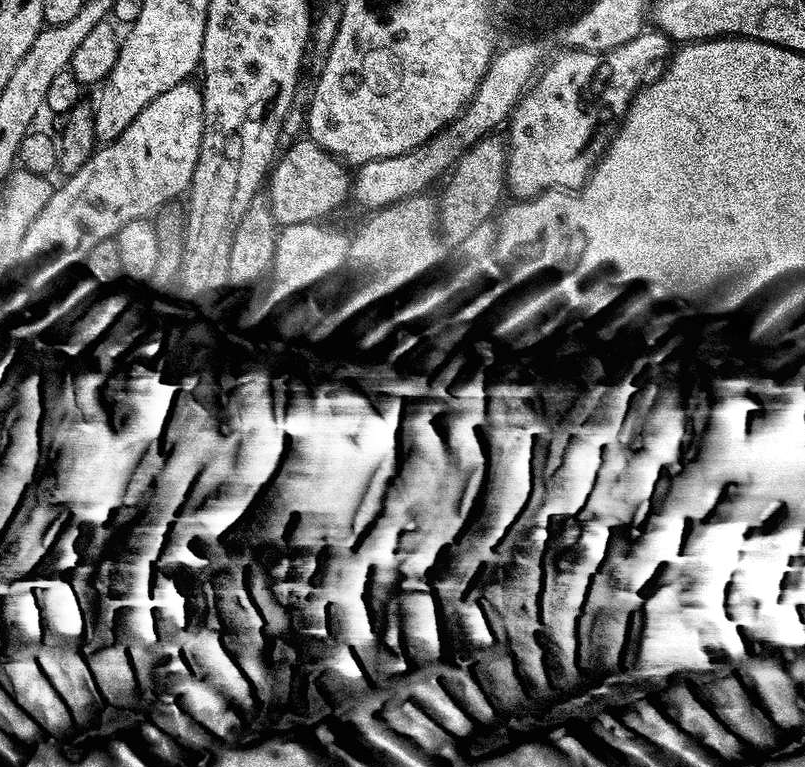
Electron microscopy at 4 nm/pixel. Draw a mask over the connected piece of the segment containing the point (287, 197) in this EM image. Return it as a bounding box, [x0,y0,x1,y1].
[266,138,350,225]

